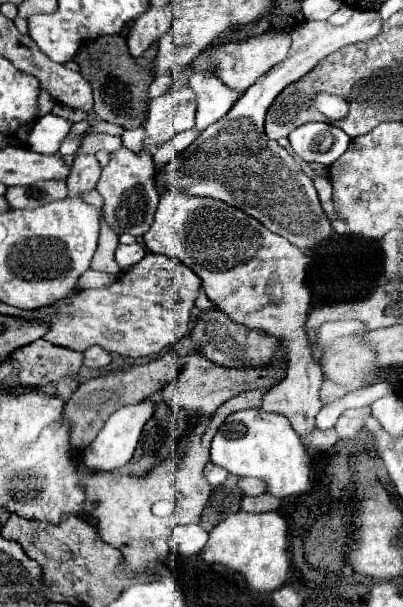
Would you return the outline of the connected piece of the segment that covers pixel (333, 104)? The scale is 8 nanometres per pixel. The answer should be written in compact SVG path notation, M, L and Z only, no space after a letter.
M319 94L315 98L315 106L331 120L339 120L347 114L347 102L343 98L333 98L331 94Z

